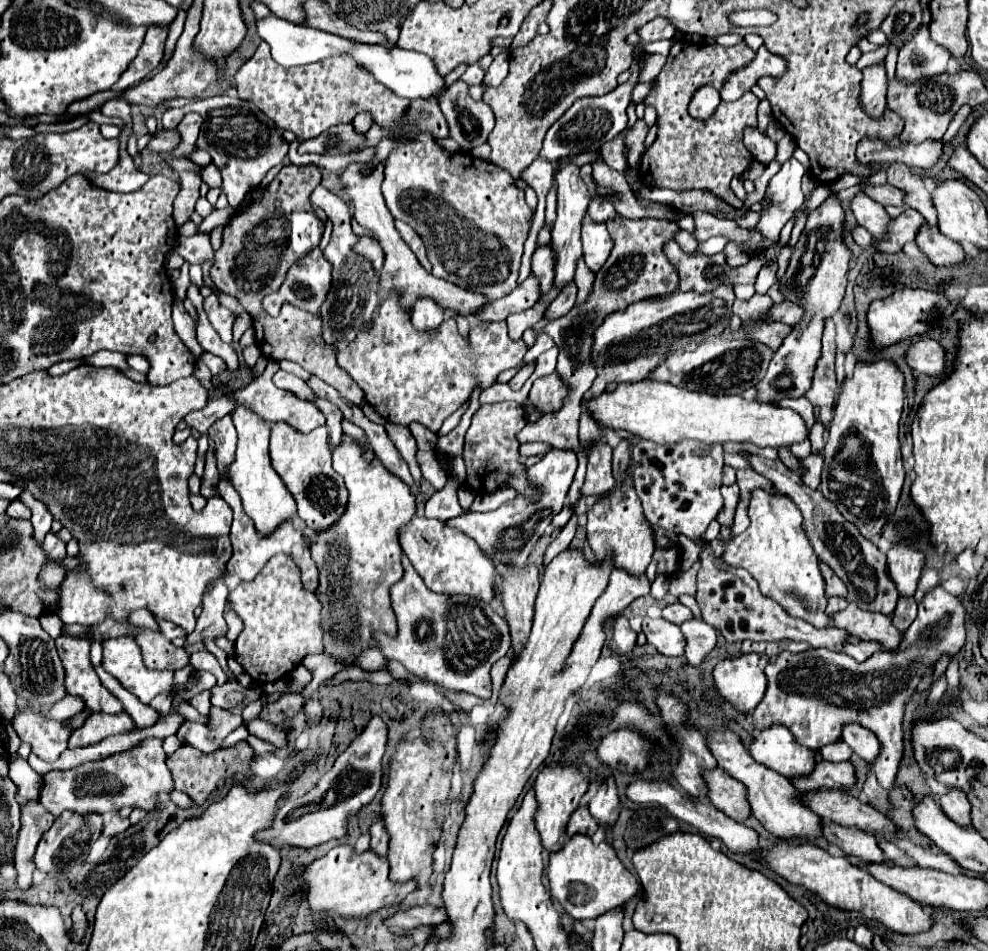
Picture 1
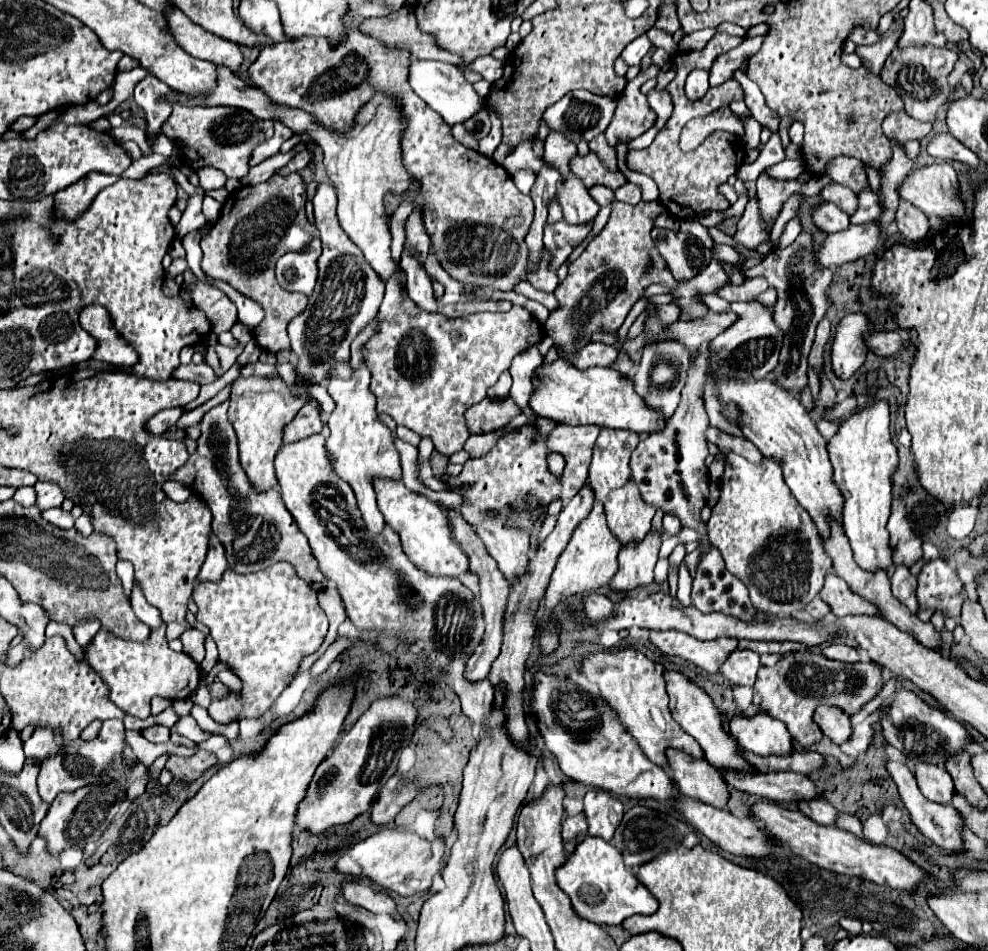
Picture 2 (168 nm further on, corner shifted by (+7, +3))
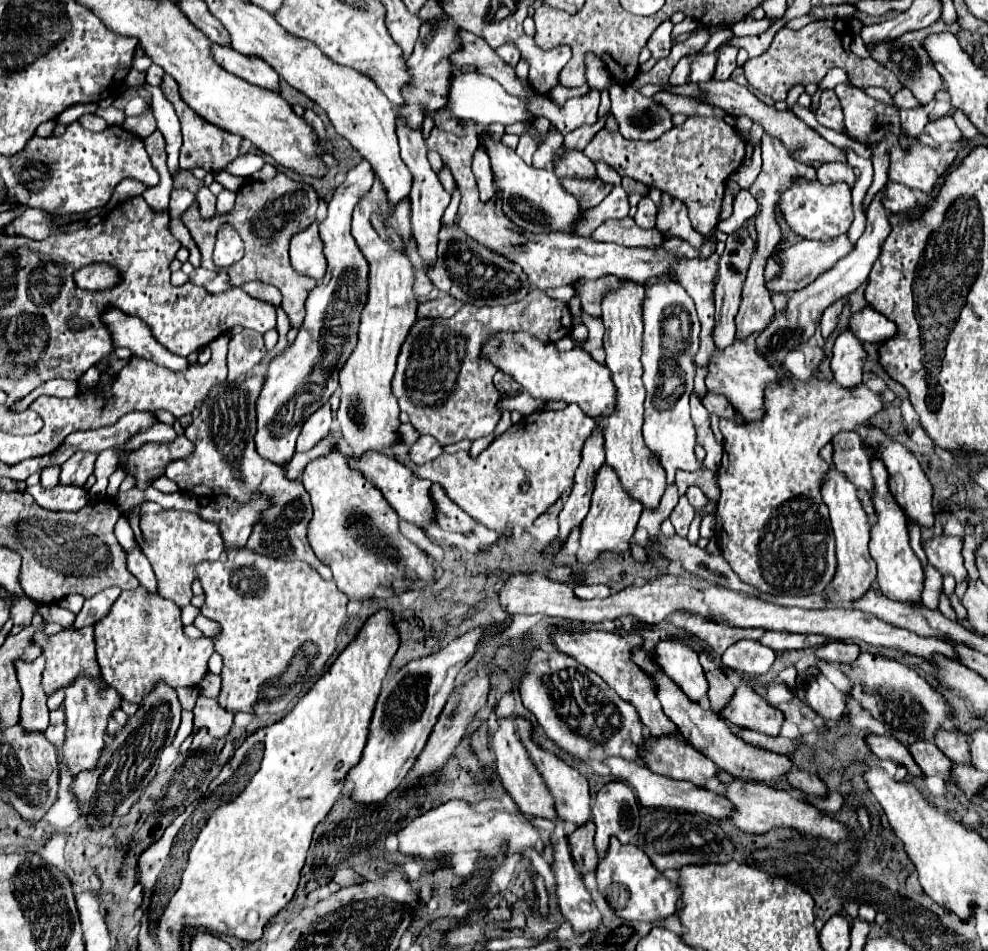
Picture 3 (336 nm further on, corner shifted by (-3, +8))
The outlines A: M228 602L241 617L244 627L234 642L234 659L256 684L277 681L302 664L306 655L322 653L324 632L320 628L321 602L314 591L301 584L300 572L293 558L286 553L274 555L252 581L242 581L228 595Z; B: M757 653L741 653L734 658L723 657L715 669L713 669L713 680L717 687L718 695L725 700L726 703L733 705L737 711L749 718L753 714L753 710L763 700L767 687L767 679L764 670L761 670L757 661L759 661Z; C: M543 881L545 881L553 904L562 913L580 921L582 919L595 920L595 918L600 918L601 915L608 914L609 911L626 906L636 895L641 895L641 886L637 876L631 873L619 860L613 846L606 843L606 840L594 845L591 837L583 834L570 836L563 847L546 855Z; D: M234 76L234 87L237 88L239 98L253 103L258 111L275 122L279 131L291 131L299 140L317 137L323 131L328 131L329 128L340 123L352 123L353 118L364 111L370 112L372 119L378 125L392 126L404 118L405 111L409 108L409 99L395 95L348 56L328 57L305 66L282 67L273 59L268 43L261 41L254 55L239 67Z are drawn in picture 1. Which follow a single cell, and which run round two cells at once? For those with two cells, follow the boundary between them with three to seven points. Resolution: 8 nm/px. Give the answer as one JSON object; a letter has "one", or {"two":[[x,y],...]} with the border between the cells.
{"A":"one","B":"one","C":"one","D":"one"}

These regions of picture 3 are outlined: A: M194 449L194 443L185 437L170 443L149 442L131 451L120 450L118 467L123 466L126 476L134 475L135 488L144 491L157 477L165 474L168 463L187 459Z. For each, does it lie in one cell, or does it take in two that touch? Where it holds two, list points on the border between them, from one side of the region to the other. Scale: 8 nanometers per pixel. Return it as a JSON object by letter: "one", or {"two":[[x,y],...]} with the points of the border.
{"A":"one"}

